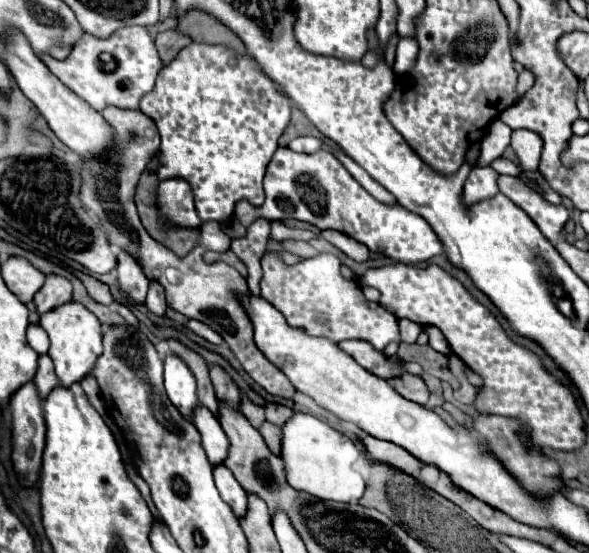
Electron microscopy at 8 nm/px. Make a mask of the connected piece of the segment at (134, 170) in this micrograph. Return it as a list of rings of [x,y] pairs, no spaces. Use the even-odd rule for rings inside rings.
[[[116,106],[106,108],[102,116],[114,130],[114,138],[110,148],[106,148],[106,152],[90,156],[84,166],[78,166],[82,176],[80,186],[82,206],[86,210],[92,210],[100,218],[100,226],[106,232],[108,242],[112,246],[130,252],[130,256],[134,256],[134,260],[142,264],[142,272],[146,274],[146,278],[162,284],[170,308],[184,314],[186,318],[204,322],[212,330],[216,330],[226,340],[230,350],[236,354],[238,362],[250,374],[250,378],[256,384],[260,384],[266,392],[292,398],[296,390],[290,384],[290,380],[286,380],[286,376],[274,364],[270,364],[270,360],[266,360],[266,356],[254,344],[254,326],[250,324],[246,308],[242,308],[240,304],[240,296],[248,294],[246,280],[224,262],[206,264],[196,250],[188,252],[184,258],[178,258],[170,248],[156,242],[140,224],[134,204],[134,192],[142,170],[146,168],[154,152],[160,148],[156,124],[140,110],[120,110]]]

